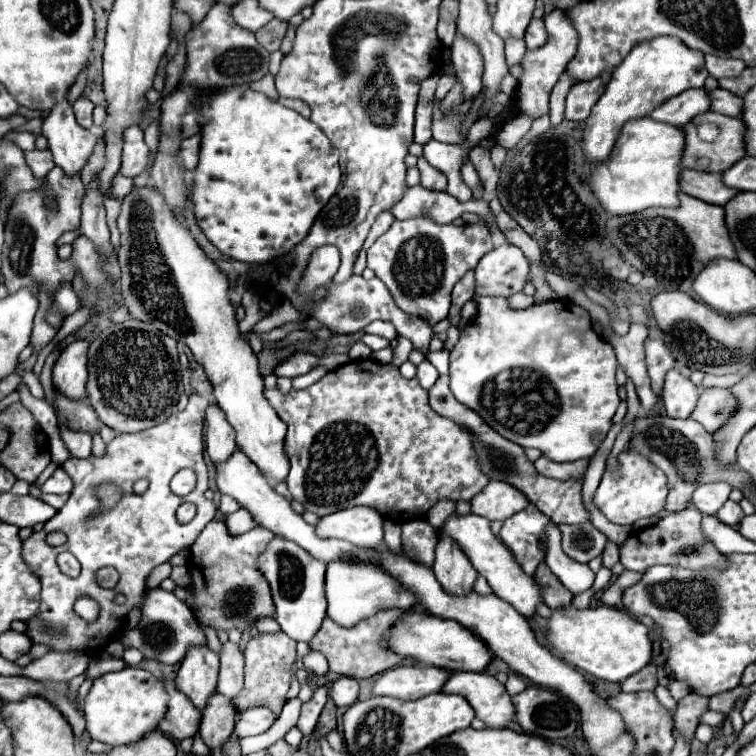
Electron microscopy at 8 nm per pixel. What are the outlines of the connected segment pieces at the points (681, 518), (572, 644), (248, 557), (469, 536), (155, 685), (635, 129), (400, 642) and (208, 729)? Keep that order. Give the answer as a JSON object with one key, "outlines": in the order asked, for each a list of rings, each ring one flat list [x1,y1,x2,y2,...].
{"outlines":[[[694,507,664,515,658,523,634,531,627,541,624,541,620,547,620,563,625,569,638,573,644,573,652,565,672,565,692,571,702,571,702,567,716,567,724,571,724,567,728,567,728,561,720,551,716,551,716,547,712,547,712,543,706,543,700,531,700,521,702,515]],[[566,605,552,609,546,627,546,639,568,665,612,683,624,681,626,677,646,667,652,659,648,627,630,619,628,615,622,615,614,607,576,609,572,605]],[[210,521,190,547,190,575,194,581,192,589,176,587,174,595,192,607,200,623,214,629,228,631,230,627,238,627,240,631,246,631,254,625,256,617,272,617,274,603,268,581,256,569,256,557,266,549,272,535,274,533,266,527,256,525,252,531,232,537,224,521]],[[454,513,444,521,440,535,448,535,450,539,454,539,460,545,460,549,466,553,466,557,470,559,470,563,474,565,478,575,482,575,490,583,490,587,494,589,494,595,498,595,500,599,510,603,524,617,532,617,536,613,536,605,542,601,536,581,532,577,528,577,522,571,522,567,518,567,518,563,514,561,508,547,498,537,492,535,488,519,474,515,474,513,468,513,468,515]],[[124,667,116,673,106,673,94,679,92,689,86,695,82,713,86,719,86,731,92,739,110,743,110,745,126,745,138,741,142,735,154,731,158,723,164,719,168,695,160,679,140,667]],[[652,117,632,119,624,125,612,157,596,163,590,187,610,215,632,215,650,207,678,207,684,131]],[[408,609,406,615,392,627,392,631,388,631,388,637,384,637,384,641,386,647,402,657,412,657,426,665,448,671,484,671,494,659,492,651,488,651,488,647,484,647,484,643,480,643,480,639,476,639,476,635,472,635,472,631,468,631,460,623,416,613,412,609]],[[216,691,202,709,200,737,204,739,204,743,208,747,220,747,232,735,234,717,236,717,236,707]]]}

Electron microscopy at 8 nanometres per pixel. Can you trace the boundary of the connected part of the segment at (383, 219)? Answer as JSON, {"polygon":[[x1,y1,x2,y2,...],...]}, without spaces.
{"polygon":[[384,211,382,215,378,215,376,217,376,221,374,221,374,225,372,225,372,229,368,233,368,237,363,244,363,249,368,250,372,247,372,243,384,233,384,231,388,231,388,227,392,225,392,221,394,221,394,217,392,217,392,213,390,211]]}

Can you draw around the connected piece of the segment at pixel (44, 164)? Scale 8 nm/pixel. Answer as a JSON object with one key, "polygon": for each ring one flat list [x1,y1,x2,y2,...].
{"polygon":[[46,149,46,151,26,151,26,163,28,167,32,169,32,173,38,177,38,179,44,179,52,167,54,167,54,161,52,161,52,153]]}

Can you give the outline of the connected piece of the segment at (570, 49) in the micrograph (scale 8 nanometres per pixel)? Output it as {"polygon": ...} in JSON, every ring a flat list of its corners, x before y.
{"polygon":[[556,9,550,15,546,15,544,21,546,21,546,31,548,31,548,41,536,53,530,53,530,51,524,53,524,59,522,59,522,65,524,65,522,67,522,77,518,79,518,99,514,97,514,101,512,101,512,105,516,105,516,109,520,113,526,113,530,119,538,119,538,117,542,117,542,115,548,113,550,91,556,85,558,77,564,73,564,69,570,63,570,59,574,57,576,43,578,43,576,29,566,19,564,11]]}

